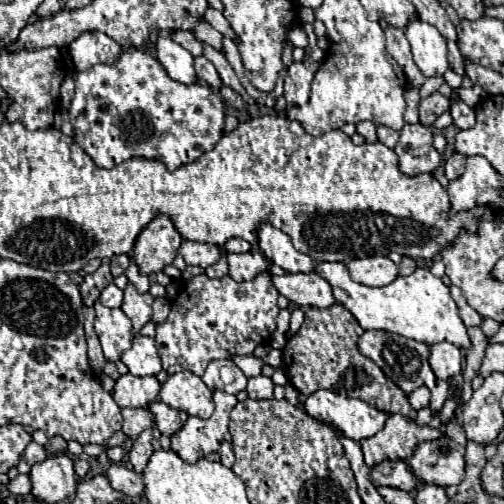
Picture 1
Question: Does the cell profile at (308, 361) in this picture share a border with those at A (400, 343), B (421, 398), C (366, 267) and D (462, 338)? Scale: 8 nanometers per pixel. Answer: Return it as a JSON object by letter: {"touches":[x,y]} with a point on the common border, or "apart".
{"A":{"touches":[378,365]},"B":{"touches":[410,403]},"C":"apart","D":{"touches":[351,315]}}

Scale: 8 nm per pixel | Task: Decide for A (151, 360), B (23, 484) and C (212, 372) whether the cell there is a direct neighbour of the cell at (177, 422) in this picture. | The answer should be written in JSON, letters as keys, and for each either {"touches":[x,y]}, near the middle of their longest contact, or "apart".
{"A":"apart","B":"apart","C":"apart"}

